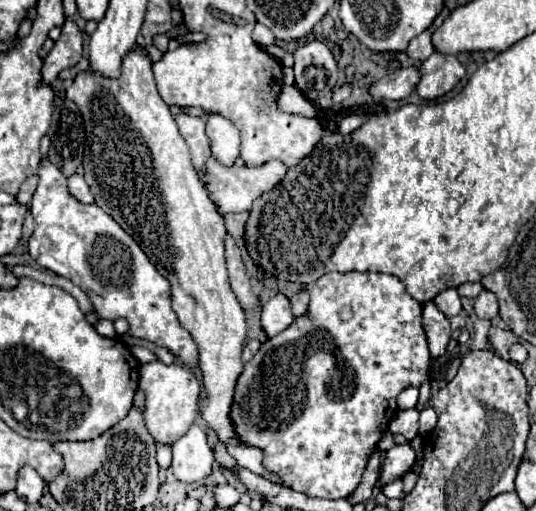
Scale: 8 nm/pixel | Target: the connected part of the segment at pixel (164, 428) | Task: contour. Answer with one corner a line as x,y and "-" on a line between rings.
152,361
140,367
140,389
146,393
144,421
150,435
164,445
180,439
198,415
200,383
192,371
180,365
164,365
162,361

